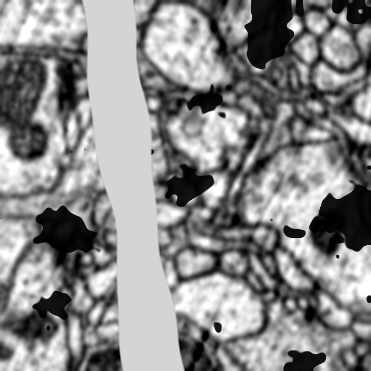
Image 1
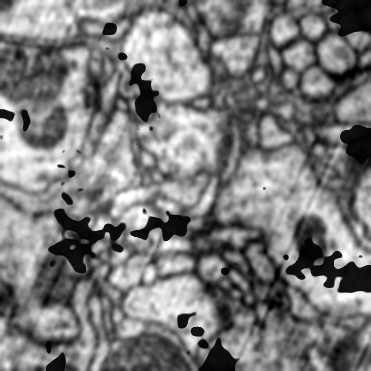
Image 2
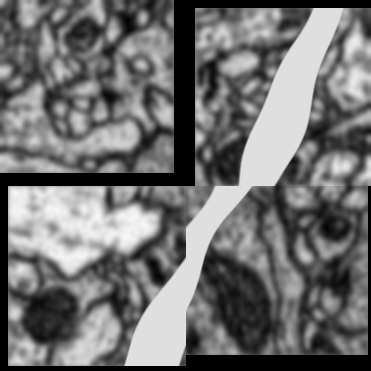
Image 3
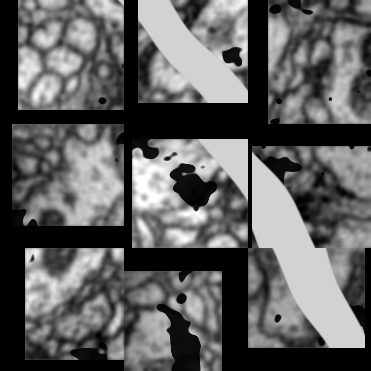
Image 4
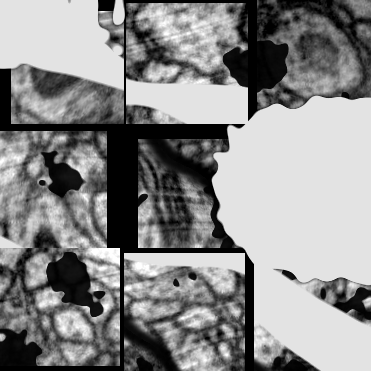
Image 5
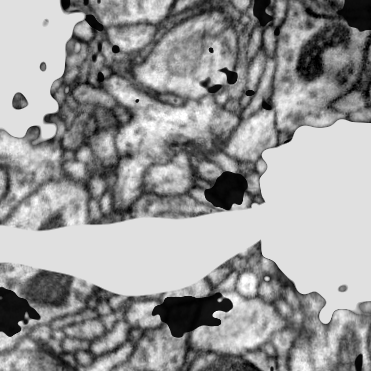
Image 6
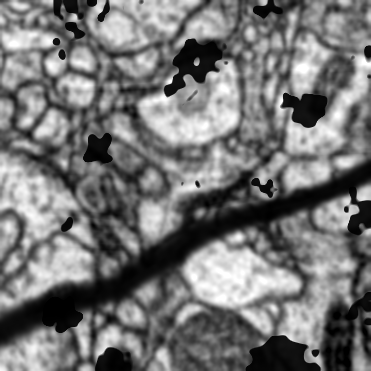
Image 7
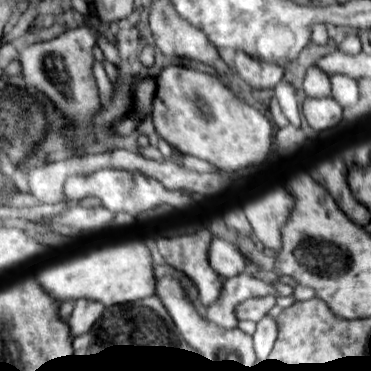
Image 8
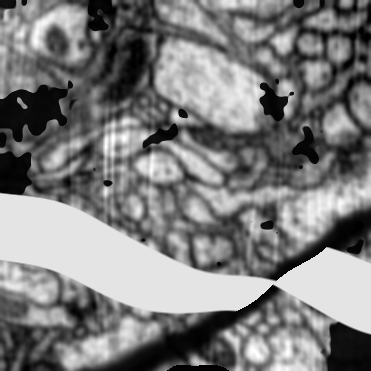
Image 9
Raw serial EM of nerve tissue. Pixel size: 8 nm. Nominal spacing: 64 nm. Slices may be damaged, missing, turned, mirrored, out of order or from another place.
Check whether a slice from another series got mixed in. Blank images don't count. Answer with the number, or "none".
3

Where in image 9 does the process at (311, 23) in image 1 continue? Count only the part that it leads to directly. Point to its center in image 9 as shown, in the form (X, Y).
(339, 50)

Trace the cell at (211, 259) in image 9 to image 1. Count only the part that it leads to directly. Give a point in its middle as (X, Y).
(190, 262)

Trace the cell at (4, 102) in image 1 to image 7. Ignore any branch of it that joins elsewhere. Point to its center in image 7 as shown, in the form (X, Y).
(326, 85)

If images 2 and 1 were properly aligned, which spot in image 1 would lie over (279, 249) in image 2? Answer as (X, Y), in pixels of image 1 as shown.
(299, 246)

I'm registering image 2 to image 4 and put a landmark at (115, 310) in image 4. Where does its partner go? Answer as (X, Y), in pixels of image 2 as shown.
(261, 310)

